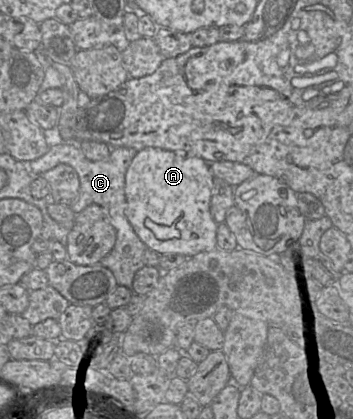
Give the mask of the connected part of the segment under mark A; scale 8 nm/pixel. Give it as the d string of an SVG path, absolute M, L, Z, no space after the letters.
M160 148L138 150L125 177L125 215L153 252L195 256L217 249L217 224L210 212L214 176L210 163L186 152Z

